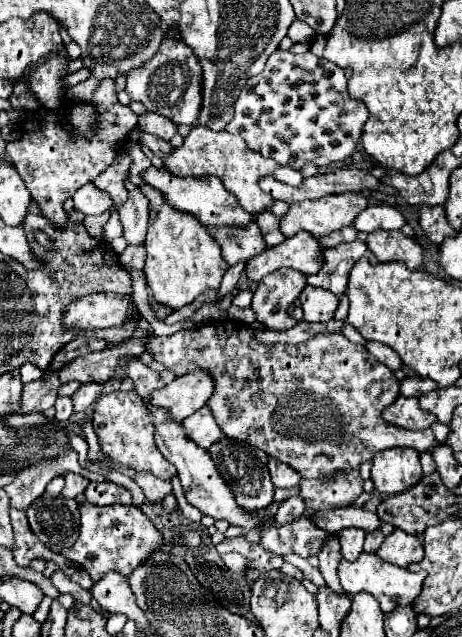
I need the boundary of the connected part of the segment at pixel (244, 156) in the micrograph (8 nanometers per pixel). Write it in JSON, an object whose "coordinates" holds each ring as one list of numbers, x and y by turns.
{"coordinates":[[195,125,191,129,191,133,183,139,183,145,177,147,173,153,169,153,163,159,163,163,173,175,179,175,179,177,217,175,223,181,223,187,227,191,231,191,237,197,239,205,249,213,259,213,263,207,269,207,273,203,273,199,269,195,265,195,259,187,261,175,271,175,271,177,279,179,281,183,287,183,293,187,303,181,299,171,295,171,291,167,277,165,273,159,267,159,267,157,259,155,257,151,251,151,239,135,231,135,227,131,215,133,203,125]]}

